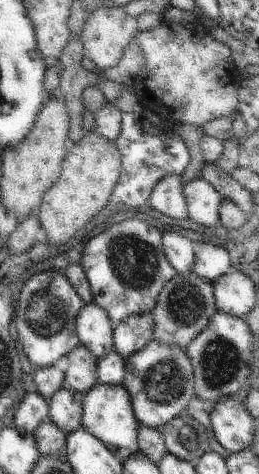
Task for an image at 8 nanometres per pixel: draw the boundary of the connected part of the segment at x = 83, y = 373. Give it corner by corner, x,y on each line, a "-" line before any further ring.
78,344
67,354
68,369
65,372
63,387
86,395
97,384
97,359
84,344

